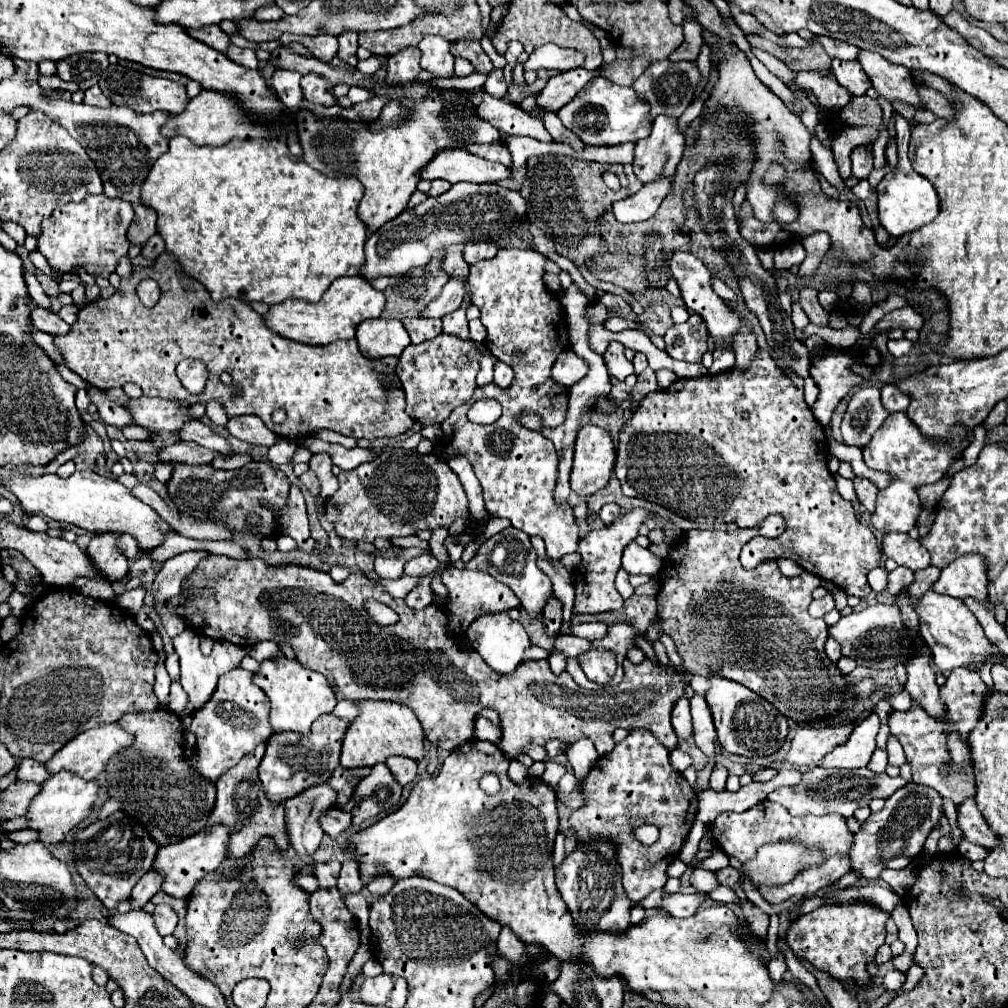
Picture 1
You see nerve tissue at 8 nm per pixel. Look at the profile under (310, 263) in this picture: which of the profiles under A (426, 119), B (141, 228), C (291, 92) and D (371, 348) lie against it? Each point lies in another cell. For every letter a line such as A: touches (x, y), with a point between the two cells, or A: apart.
A: touches (343, 177)
B: touches (154, 211)
C: apart
D: apart

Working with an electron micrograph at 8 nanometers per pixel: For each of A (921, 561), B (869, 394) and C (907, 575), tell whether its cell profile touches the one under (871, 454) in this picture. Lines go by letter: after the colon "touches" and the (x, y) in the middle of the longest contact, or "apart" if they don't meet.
A: touches (896, 531)
B: touches (875, 431)
C: apart

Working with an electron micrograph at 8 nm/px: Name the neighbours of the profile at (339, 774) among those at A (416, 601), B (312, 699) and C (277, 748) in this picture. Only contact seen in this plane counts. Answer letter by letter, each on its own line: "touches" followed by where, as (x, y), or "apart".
A: apart
B: apart
C: touches (332, 772)

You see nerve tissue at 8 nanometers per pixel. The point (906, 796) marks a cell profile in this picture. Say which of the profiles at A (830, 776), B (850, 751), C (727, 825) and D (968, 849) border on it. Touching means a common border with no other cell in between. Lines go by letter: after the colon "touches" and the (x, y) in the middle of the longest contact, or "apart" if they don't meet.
A: touches (896, 790)
B: apart
C: touches (849, 851)
D: apart

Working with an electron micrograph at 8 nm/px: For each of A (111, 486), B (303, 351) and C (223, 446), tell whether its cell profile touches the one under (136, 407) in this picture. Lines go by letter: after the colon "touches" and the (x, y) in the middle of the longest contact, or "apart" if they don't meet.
A: apart
B: touches (168, 398)
C: touches (184, 427)

